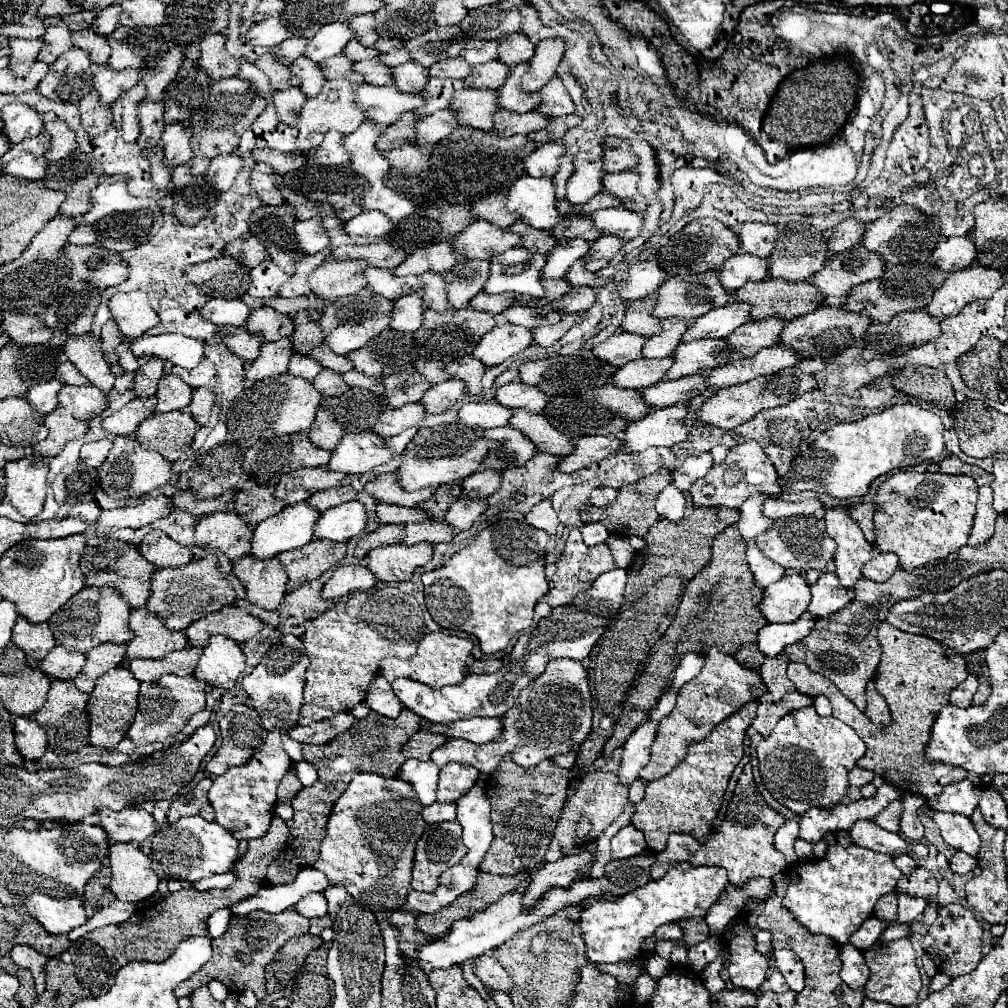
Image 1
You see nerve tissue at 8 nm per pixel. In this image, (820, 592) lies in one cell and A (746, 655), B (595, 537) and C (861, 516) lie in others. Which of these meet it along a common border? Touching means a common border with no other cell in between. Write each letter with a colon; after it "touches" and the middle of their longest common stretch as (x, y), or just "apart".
A: apart
B: apart
C: apart

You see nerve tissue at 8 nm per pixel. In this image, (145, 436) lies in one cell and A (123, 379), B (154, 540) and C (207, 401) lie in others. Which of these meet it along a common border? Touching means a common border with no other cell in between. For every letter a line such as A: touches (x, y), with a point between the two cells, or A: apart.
A: apart
B: apart
C: touches (192, 415)

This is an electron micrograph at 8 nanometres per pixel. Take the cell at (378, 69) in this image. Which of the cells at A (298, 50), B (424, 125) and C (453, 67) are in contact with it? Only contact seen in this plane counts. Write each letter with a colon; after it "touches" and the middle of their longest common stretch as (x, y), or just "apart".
A: apart
B: apart
C: apart

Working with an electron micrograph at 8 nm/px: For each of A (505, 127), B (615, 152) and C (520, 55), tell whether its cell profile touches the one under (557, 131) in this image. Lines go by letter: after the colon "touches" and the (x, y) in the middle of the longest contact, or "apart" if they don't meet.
A: touches (543, 128)
B: apart
C: apart

